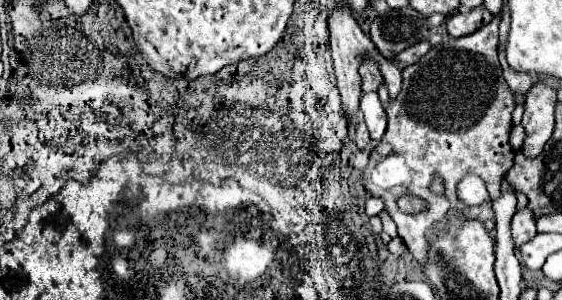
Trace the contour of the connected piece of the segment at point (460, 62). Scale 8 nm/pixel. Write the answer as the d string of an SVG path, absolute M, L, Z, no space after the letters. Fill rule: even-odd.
M495 17L489 25L481 27L479 31L475 31L471 35L465 35L465 37L459 37L459 39L449 39L447 43L431 47L429 53L425 57L421 57L421 61L417 61L417 63L413 63L413 65L403 69L401 93L387 107L389 123L387 123L385 137L373 149L369 165L367 165L365 173L363 173L365 191L371 197L383 199L385 211L397 223L399 237L403 239L403 243L407 245L411 255L421 265L427 263L429 245L439 233L439 229L435 225L437 223L445 223L447 213L451 209L459 211L463 219L481 221L487 231L493 229L491 203L483 203L479 207L463 205L457 199L457 193L455 193L457 183L465 175L475 173L485 181L491 199L497 199L501 195L501 187L499 187L501 185L501 177L513 167L515 151L509 145L509 133L511 133L511 127L513 127L513 109L515 109L517 95L505 83L503 71L501 71L501 65L499 65L499 59L497 59L497 43L499 43L497 41L499 39L497 37L497 29L499 29L499 23L501 23L501 17ZM435 173L439 173L443 177L443 181L445 181L445 193L443 195L435 195L435 193L429 191L429 183L431 183ZM405 193L417 195L427 203L423 213L405 215L403 211L399 211L395 201Z

